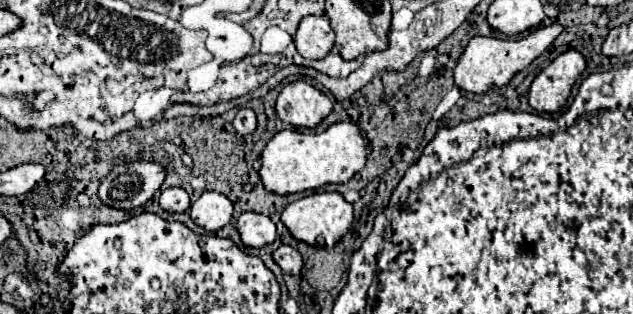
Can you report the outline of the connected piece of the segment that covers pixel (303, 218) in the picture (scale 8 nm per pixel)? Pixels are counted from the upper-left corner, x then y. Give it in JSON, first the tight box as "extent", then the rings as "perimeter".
{"extent":[282,191,352,247],"perimeter":[[[336,191],[332,193],[312,193],[298,201],[292,201],[282,211],[282,223],[292,233],[296,241],[304,241],[310,247],[334,247],[352,227],[352,205]]]}

